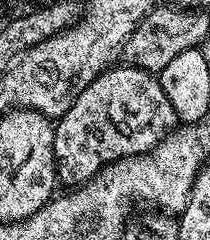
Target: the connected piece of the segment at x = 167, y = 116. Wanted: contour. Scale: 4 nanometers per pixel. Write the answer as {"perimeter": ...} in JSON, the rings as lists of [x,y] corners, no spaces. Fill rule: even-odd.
{"perimeter":[[[124,63],[123,68],[112,66],[97,77],[79,97],[69,106],[69,110],[58,117],[53,138],[53,154],[57,169],[57,180],[60,185],[80,186],[92,180],[104,166],[126,156],[139,156],[143,152],[151,152],[164,140],[168,132],[177,127],[175,111],[165,98],[165,90],[161,90],[161,82],[154,72],[146,72],[133,64]]]}

